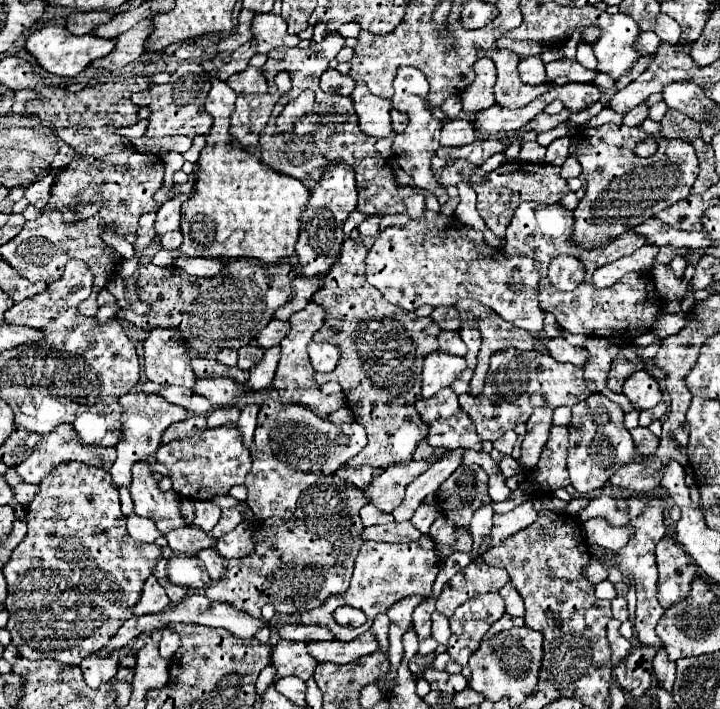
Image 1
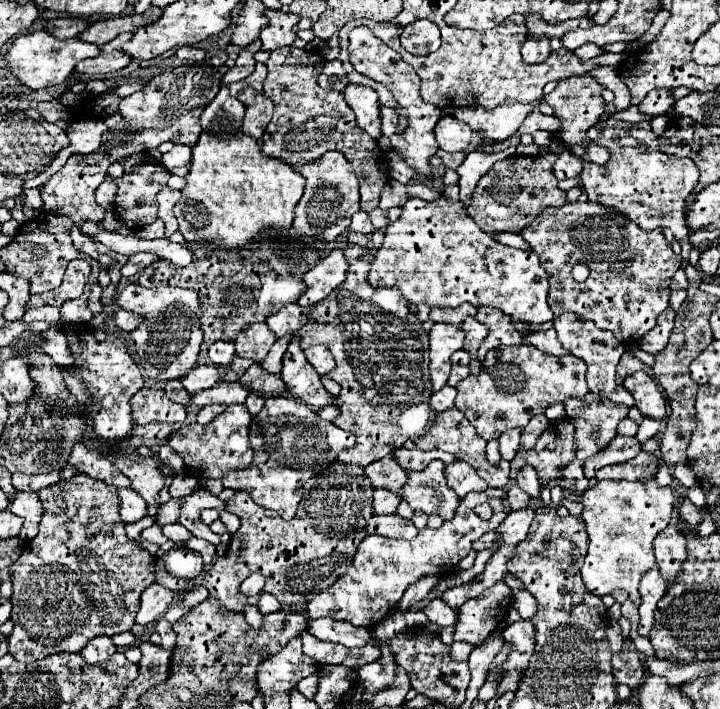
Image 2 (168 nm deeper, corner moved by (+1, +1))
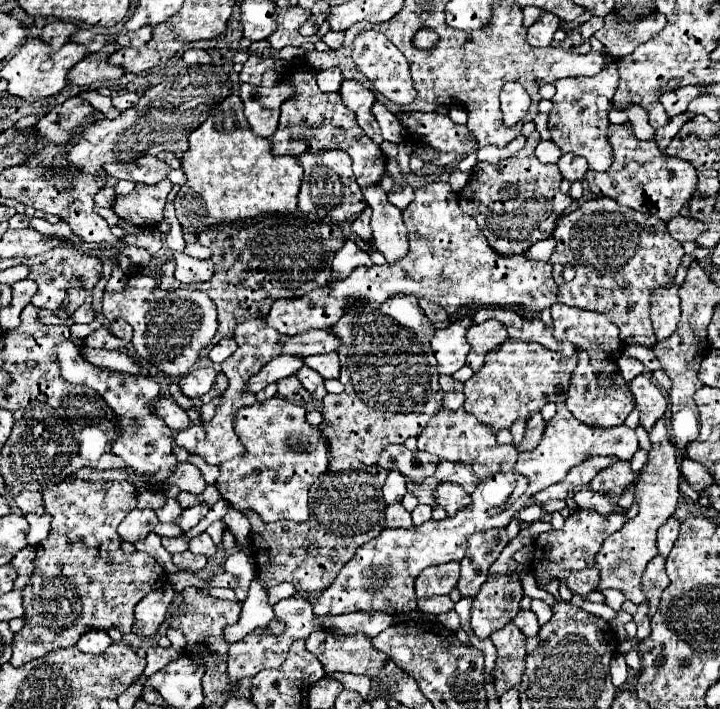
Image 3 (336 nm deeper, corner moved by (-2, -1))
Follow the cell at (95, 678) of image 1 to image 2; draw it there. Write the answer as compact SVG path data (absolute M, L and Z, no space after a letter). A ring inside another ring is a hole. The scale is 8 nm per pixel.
M97 636L97 638L89 640L89 644L81 650L81 656L87 660L87 664L97 664L97 662L107 660L115 652L117 652L117 646L113 644L111 638Z

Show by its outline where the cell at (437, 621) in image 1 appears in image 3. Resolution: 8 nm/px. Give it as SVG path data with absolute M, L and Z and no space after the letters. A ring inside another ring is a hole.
M432 596L432 598L420 598L418 600L418 610L438 616L438 614L446 614L454 608L454 602L450 600L450 596Z

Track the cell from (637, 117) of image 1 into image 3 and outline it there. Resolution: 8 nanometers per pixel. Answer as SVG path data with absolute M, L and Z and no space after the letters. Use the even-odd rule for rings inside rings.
M682 86L682 88L676 88L676 90L668 90L660 96L660 104L664 106L666 114L672 118L672 116L678 116L684 112L684 106L688 106L688 102L696 96L700 96L704 90L704 86Z

